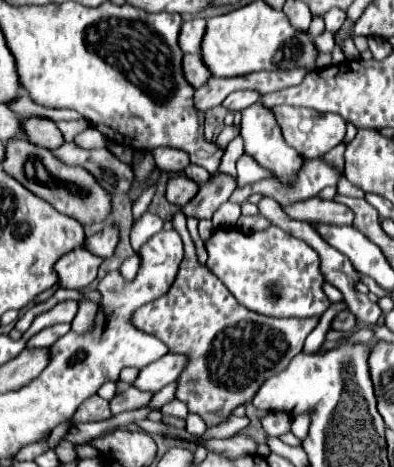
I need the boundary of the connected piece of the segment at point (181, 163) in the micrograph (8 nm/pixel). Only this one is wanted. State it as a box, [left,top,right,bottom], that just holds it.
[151,147,191,173]

